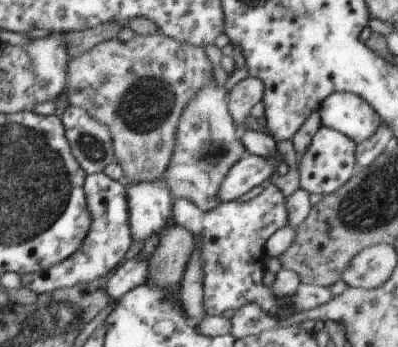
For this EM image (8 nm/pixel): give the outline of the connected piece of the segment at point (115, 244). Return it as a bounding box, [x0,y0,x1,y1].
[22,172,134,295]

